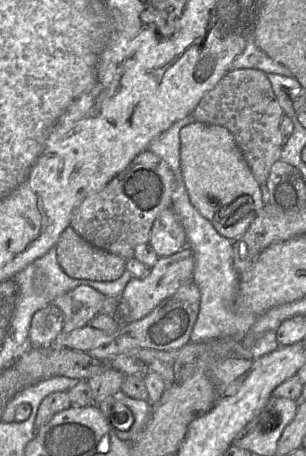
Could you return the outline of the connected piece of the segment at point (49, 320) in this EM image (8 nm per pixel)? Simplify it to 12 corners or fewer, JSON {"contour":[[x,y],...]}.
{"contour":[[56,305],[35,312],[29,329],[33,348],[50,348],[63,333]]}

